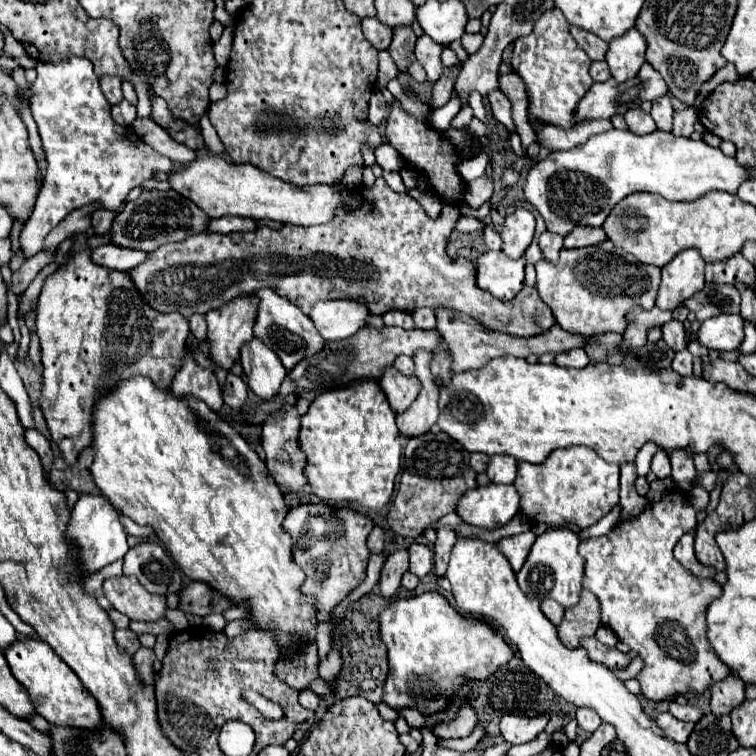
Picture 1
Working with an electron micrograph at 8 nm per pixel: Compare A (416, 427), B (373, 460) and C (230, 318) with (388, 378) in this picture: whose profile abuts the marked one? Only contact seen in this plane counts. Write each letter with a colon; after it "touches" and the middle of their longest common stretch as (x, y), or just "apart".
A: touches (416, 395)
B: touches (386, 397)
C: apart

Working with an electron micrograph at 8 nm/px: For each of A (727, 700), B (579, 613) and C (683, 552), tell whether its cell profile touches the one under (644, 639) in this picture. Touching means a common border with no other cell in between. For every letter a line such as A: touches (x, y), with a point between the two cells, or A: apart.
A: touches (718, 680)
B: touches (598, 602)
C: touches (680, 562)

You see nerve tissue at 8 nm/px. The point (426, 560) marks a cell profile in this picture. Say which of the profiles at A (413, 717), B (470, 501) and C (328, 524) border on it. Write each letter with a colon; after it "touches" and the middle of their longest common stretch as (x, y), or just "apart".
A: apart
B: apart
C: apart

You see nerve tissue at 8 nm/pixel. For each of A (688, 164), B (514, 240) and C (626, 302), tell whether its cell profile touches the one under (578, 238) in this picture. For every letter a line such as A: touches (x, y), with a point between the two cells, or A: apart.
A: touches (583, 225)
B: apart
C: touches (584, 246)

